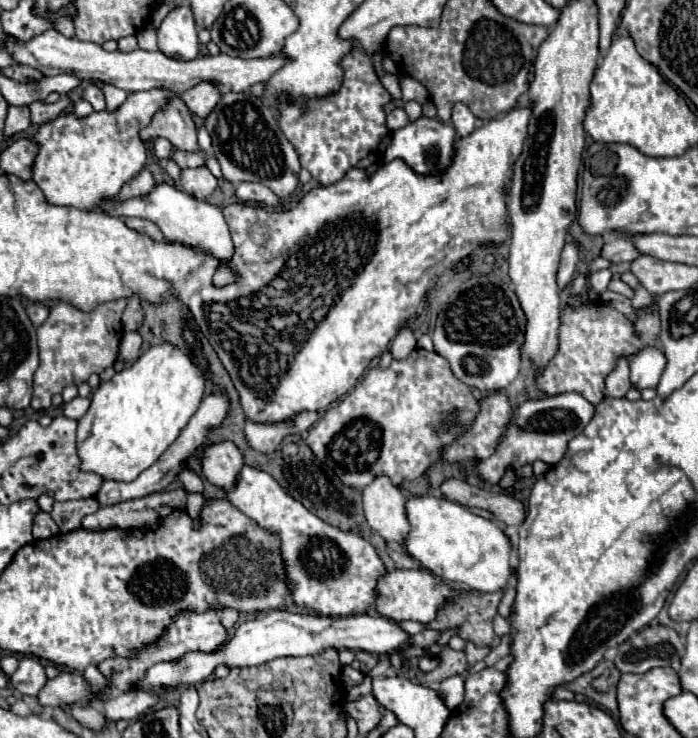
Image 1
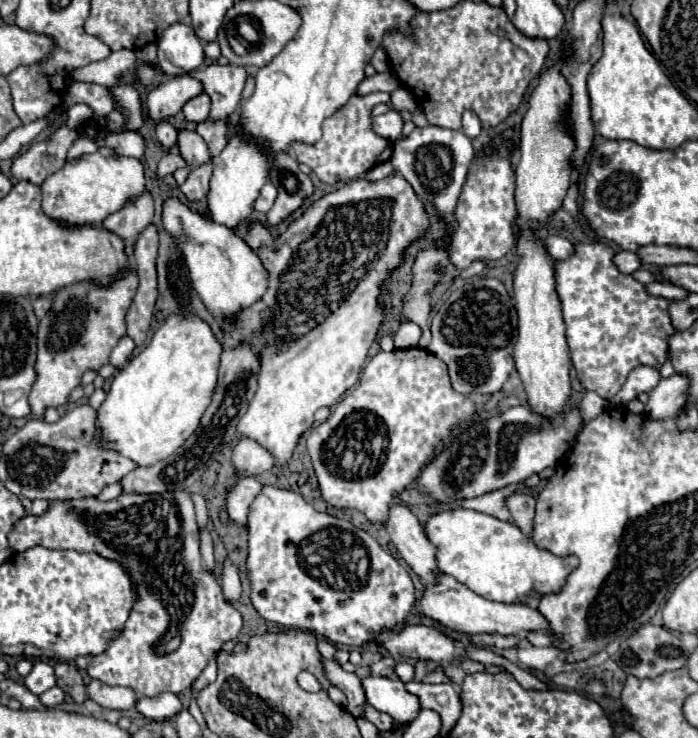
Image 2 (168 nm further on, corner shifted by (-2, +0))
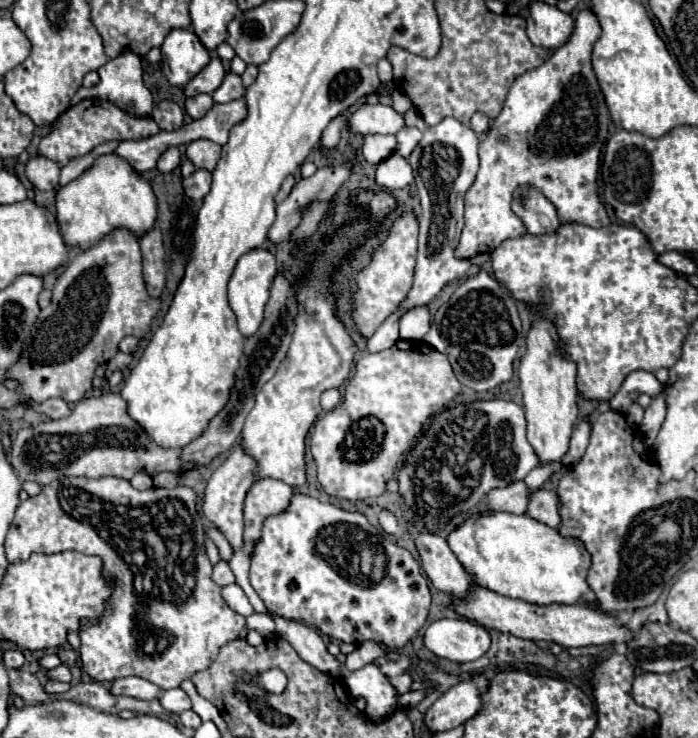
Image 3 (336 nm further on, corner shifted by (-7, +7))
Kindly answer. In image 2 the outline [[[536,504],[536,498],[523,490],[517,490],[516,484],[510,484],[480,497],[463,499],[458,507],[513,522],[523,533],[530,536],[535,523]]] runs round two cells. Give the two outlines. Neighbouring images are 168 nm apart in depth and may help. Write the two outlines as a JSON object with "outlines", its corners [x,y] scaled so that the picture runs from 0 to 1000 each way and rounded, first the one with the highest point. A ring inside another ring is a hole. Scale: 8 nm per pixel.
{"outlines":[[[[731,656],[712,665],[688,671],[688,673],[663,676],[656,687],[685,692],[685,695],[693,695],[695,698],[705,698],[705,701],[719,706],[735,707],[734,696],[726,687],[726,678],[732,675],[739,664],[739,656]]],[[[739,664],[726,678],[726,687],[734,696],[735,709],[756,726],[762,724],[765,715],[768,683],[769,676],[749,664]]]]}

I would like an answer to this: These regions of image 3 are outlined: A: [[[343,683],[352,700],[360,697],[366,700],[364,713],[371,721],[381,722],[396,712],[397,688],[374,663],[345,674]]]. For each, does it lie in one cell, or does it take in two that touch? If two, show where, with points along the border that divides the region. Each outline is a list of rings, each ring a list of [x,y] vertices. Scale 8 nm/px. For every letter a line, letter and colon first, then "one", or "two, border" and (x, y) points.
A: one

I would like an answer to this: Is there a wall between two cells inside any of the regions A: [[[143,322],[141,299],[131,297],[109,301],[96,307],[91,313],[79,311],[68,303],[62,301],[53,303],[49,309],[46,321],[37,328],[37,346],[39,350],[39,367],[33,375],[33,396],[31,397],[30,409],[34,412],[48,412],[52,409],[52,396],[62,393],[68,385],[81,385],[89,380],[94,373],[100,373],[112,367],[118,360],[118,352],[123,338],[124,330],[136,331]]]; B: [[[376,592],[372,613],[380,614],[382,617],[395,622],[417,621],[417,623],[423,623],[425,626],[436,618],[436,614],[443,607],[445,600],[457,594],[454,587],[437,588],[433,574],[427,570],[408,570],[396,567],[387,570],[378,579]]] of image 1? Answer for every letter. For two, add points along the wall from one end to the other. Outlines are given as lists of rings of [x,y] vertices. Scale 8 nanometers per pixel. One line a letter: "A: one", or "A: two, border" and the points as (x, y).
A: two, border (127, 299), (121, 316), (124, 329)
B: one

